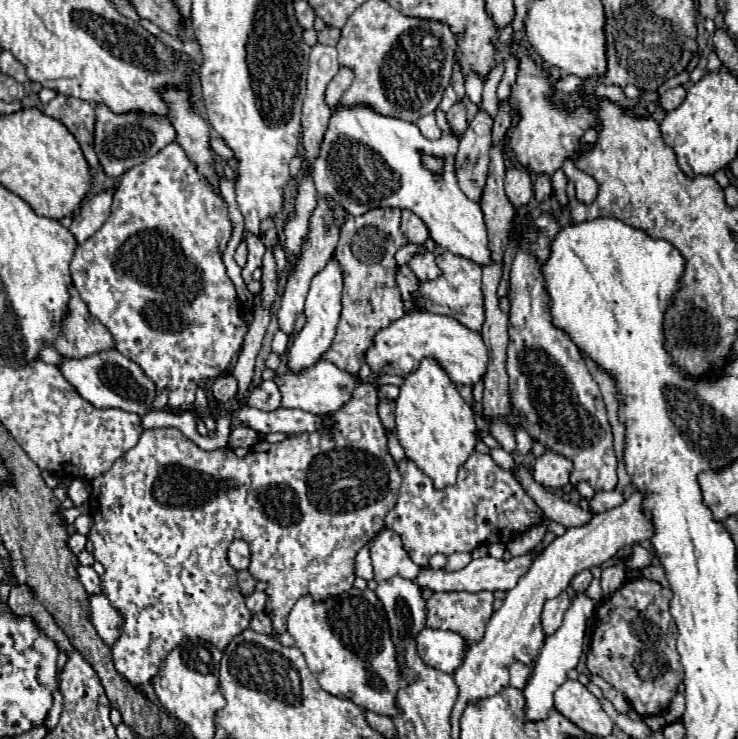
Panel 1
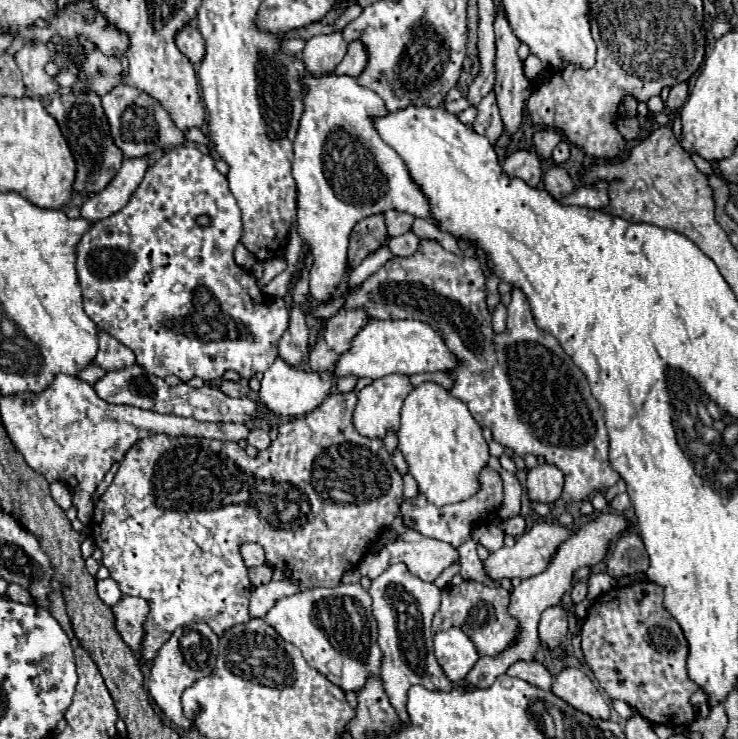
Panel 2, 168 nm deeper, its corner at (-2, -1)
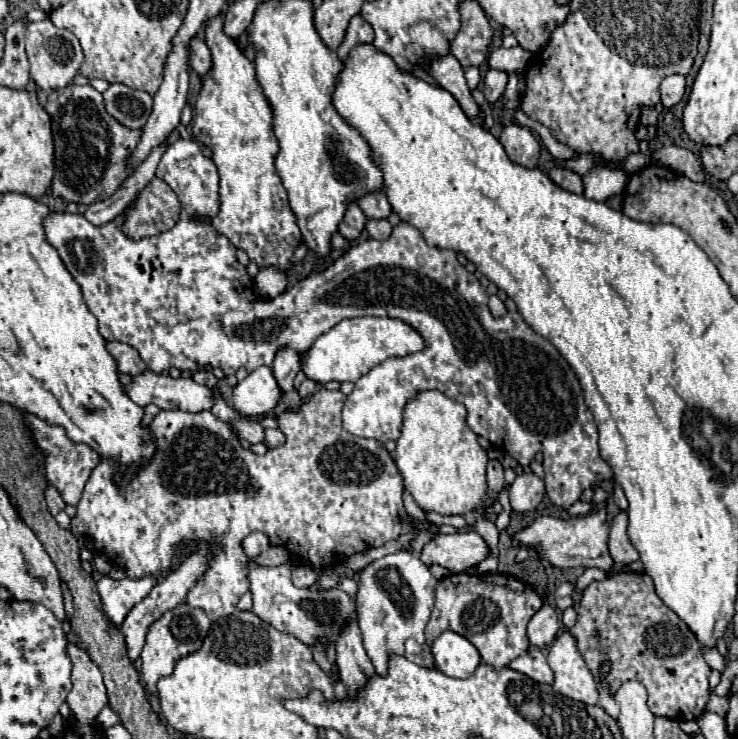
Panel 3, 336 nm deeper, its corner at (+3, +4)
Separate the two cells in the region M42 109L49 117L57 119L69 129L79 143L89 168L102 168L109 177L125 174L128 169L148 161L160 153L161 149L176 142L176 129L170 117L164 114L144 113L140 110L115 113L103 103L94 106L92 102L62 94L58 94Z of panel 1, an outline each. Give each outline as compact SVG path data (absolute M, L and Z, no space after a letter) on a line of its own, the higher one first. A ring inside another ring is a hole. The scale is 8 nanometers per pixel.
M58 94L47 105L43 106L44 112L60 121L69 129L81 147L82 153L91 170L100 168L100 161L94 151L95 134L95 106L92 102L82 101L76 97Z
M103 103L95 106L95 114L94 151L98 155L100 168L109 177L125 174L128 169L148 161L161 149L176 142L176 129L170 117L164 114L144 113L140 110L115 113Z

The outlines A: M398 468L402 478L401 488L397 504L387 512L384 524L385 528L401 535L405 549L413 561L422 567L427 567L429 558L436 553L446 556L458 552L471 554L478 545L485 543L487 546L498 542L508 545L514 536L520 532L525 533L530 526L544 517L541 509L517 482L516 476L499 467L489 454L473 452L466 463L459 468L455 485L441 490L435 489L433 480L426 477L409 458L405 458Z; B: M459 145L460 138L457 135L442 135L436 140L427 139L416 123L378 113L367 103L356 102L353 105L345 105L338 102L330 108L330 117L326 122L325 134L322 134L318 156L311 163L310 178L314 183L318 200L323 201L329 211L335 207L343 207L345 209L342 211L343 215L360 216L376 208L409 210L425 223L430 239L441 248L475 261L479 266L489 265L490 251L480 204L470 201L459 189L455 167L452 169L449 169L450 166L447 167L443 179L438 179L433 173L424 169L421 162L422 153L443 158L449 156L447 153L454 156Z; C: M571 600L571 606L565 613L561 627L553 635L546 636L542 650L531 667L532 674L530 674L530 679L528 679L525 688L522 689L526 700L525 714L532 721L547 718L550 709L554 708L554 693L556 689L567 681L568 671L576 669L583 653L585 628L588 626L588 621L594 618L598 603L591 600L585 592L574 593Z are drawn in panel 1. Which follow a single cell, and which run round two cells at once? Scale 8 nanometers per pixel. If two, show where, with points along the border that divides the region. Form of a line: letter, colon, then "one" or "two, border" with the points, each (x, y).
A: one
B: one
C: one

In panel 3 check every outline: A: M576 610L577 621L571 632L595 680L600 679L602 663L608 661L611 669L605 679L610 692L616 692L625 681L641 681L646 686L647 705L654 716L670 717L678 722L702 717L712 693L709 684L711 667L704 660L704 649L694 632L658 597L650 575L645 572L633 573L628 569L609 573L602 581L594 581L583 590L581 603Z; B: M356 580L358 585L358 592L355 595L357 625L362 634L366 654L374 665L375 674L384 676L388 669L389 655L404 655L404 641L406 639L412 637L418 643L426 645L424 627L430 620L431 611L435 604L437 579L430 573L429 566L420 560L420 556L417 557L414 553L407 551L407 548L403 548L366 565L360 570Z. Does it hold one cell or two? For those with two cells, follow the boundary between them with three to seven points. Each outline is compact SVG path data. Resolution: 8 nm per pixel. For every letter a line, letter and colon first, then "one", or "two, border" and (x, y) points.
A: one
B: one

